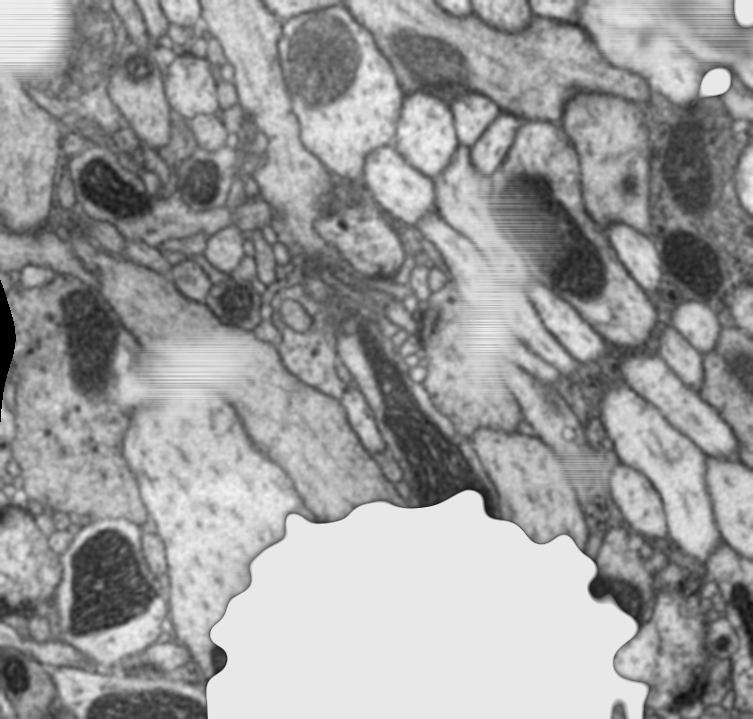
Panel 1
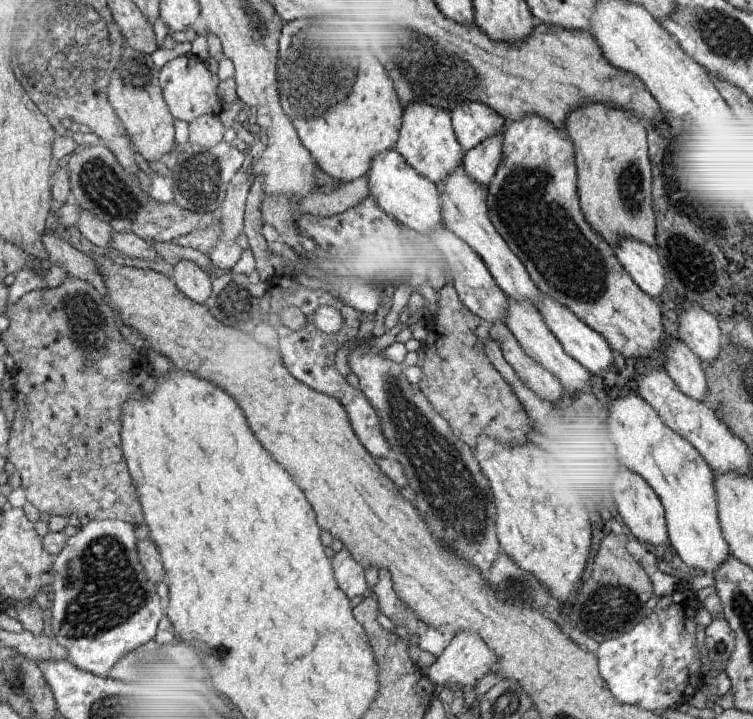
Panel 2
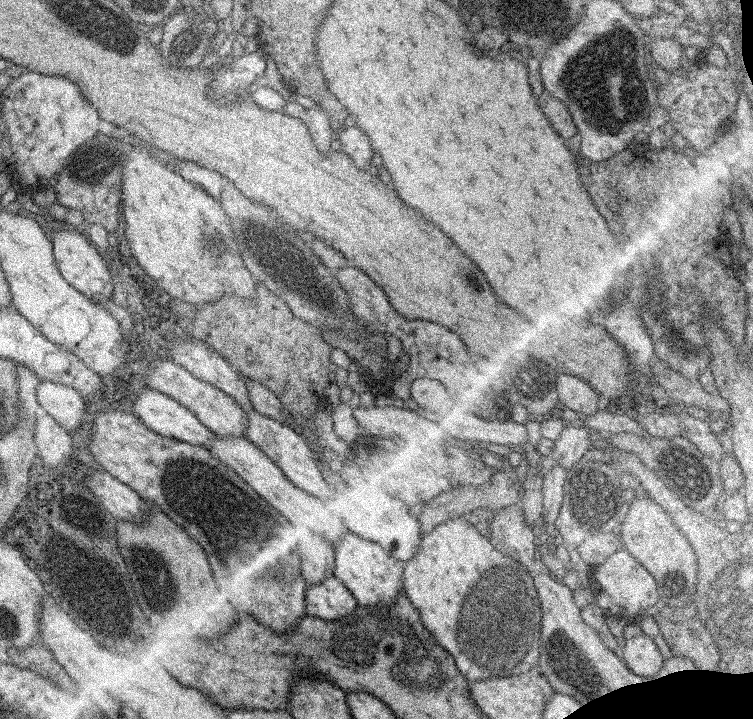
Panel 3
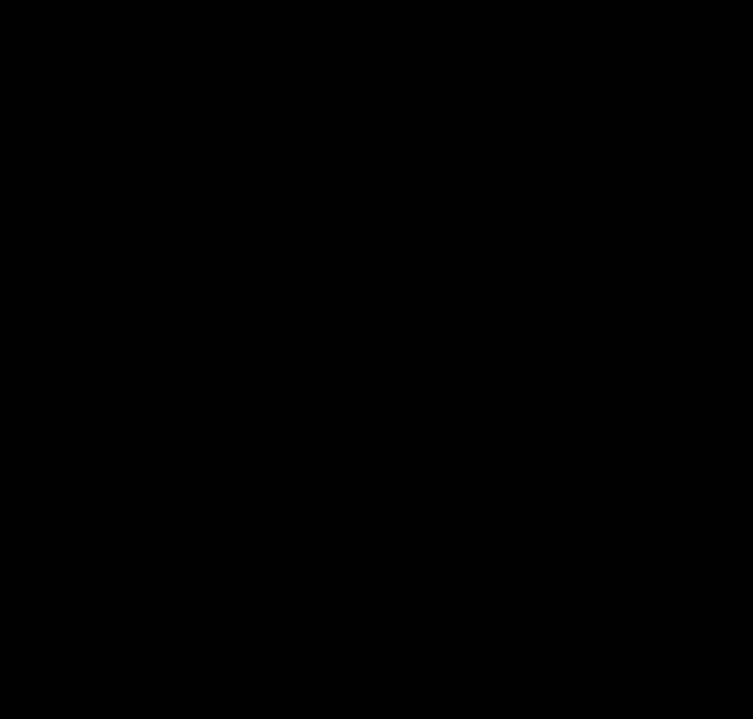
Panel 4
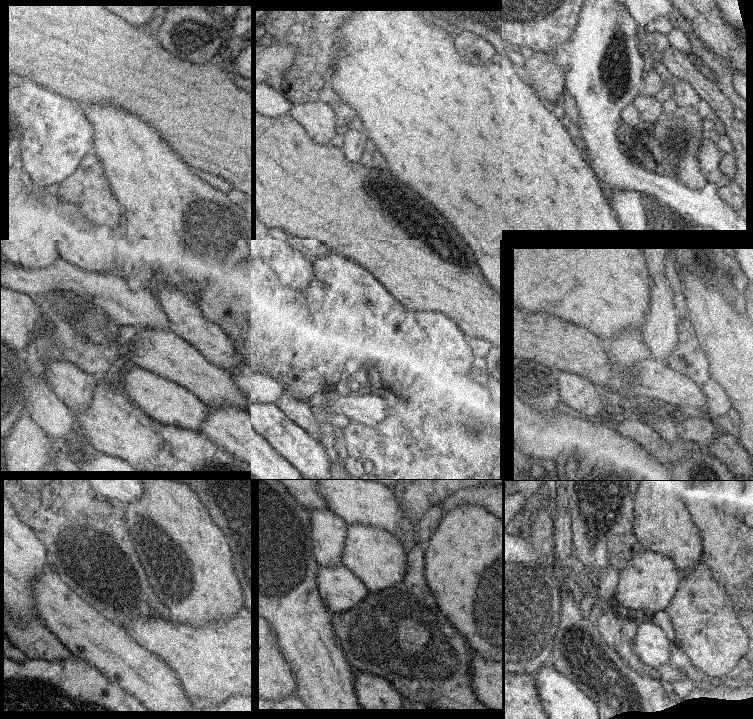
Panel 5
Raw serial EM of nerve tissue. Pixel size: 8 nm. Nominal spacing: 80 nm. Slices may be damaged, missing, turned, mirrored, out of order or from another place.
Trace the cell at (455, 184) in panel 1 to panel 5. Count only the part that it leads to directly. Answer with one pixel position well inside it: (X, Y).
(231, 427)

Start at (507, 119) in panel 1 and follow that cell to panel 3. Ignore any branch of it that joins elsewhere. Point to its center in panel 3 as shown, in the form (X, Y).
(317, 563)

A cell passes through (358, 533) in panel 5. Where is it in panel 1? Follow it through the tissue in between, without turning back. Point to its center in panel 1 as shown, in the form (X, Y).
(427, 138)

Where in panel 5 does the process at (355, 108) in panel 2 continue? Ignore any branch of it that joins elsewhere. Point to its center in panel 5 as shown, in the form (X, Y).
(488, 577)

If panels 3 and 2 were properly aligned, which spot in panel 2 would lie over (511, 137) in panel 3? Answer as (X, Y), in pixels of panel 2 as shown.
(195, 555)

